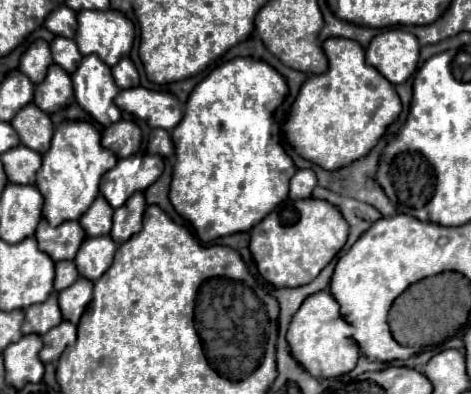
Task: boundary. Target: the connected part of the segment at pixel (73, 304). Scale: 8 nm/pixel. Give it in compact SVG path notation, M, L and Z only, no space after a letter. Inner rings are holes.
M81 276L75 284L61 290L57 298L59 298L59 308L63 312L63 318L69 320L71 324L77 324L83 310L87 308L87 304L93 298L93 282Z

